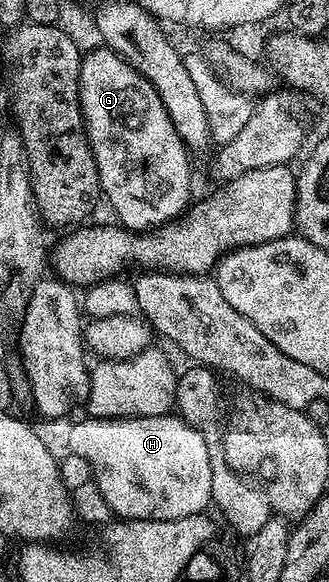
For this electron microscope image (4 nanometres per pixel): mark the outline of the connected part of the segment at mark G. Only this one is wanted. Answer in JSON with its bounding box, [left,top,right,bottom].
[80,46,193,232]

